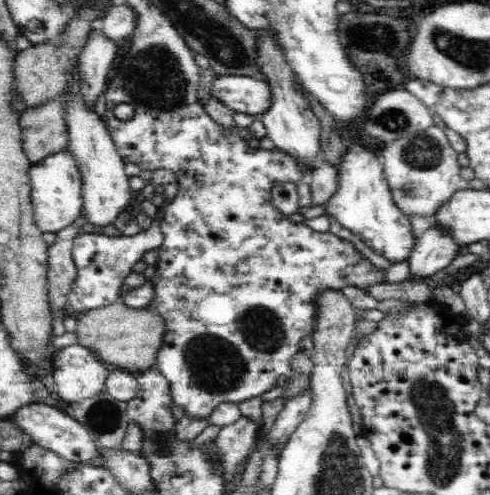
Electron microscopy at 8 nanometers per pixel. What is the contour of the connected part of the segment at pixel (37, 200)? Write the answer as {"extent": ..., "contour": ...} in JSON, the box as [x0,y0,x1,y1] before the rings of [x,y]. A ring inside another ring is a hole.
{"extent":[29,147,83,233],"contour":[[[68,147],[46,155],[29,170],[33,219],[42,233],[60,233],[77,220],[83,210],[82,175]]]}

